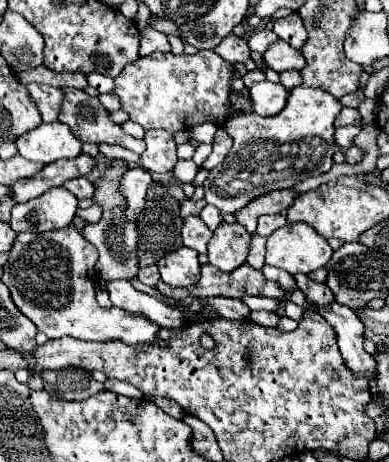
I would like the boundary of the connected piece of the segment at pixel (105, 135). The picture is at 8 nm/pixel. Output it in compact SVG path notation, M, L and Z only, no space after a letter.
M63 88L63 94L67 100L63 100L59 122L67 124L79 140L117 144L137 154L143 152L145 142L127 136L119 124L113 124L109 120L109 112L101 106L101 102L97 104L95 96L89 96L77 88Z

